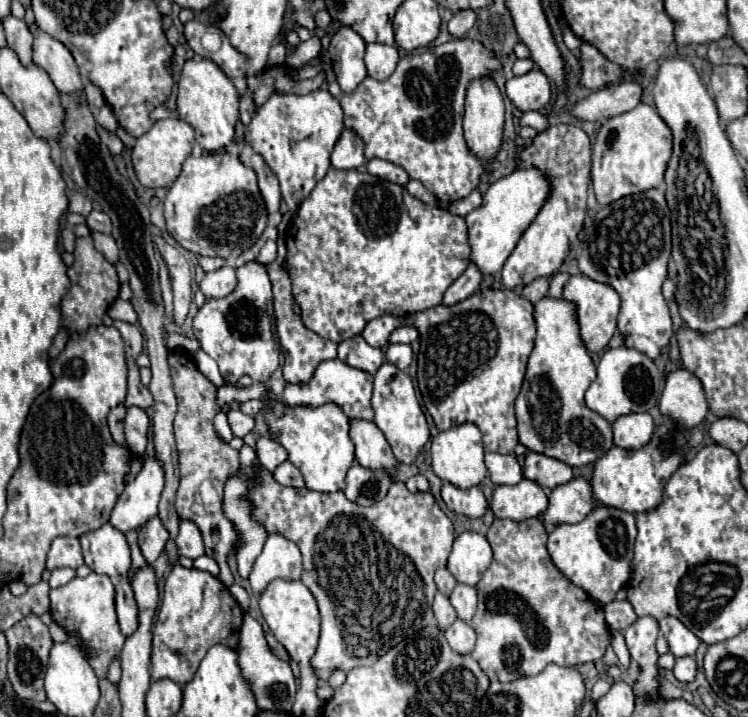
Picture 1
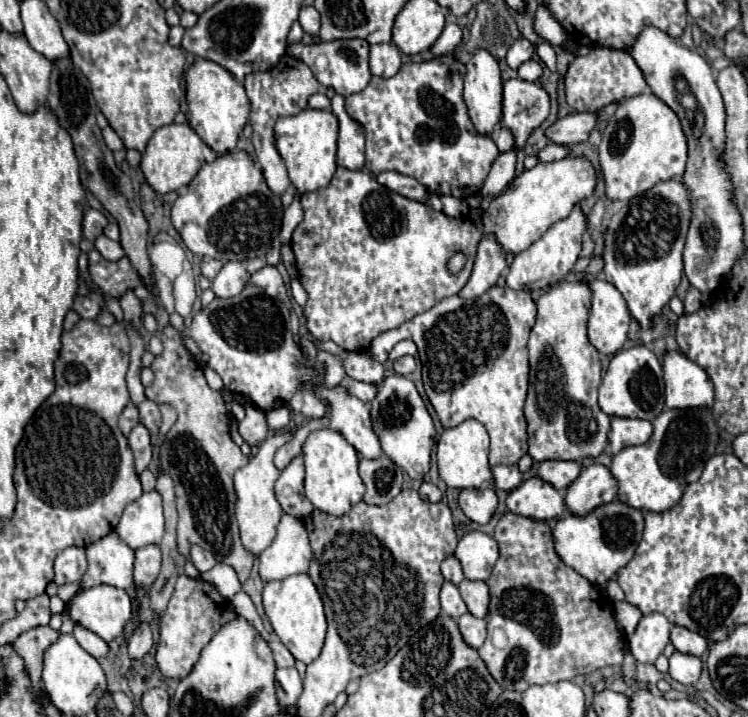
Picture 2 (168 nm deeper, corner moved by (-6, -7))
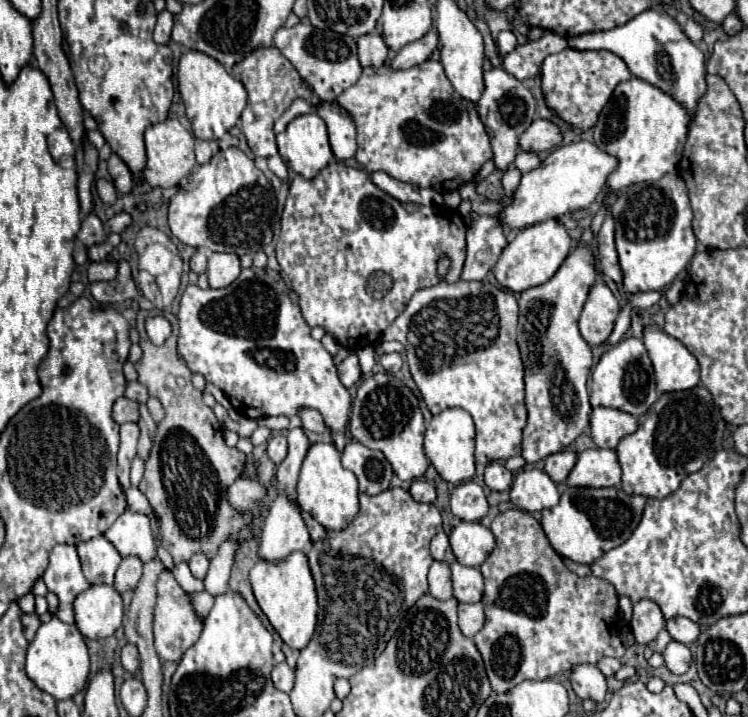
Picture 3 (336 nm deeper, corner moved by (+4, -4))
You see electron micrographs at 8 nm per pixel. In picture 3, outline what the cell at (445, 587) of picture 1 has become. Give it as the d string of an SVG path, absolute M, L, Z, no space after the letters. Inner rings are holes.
M445 532L435 534L435 538L431 540L431 556L435 560L443 560L447 564L451 564L455 560L455 556L451 552L451 546L449 546L449 538L447 538Z

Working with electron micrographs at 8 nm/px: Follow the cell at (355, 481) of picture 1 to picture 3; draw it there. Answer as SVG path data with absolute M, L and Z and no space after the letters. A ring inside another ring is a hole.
M349 440L341 454L341 462L359 480L359 492L379 494L389 488L393 470L381 450L371 450L357 440Z

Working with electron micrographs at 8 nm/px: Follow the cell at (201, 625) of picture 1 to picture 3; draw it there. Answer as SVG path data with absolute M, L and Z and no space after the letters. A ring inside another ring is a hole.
M163 570L157 580L157 604L155 604L155 618L153 618L153 630L155 630L155 650L163 662L177 662L181 660L183 652L193 646L201 634L203 622L195 616L195 610L191 606L189 594L177 584L173 574L169 570Z

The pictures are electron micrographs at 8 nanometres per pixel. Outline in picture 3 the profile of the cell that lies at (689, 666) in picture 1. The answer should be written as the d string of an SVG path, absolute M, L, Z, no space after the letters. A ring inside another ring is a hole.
M669 642L667 648L663 650L663 658L665 658L665 666L673 672L673 674L685 674L691 666L691 652L685 644L681 642Z

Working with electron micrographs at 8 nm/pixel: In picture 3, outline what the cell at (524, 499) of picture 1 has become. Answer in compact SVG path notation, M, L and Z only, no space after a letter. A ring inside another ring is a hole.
M521 470L511 484L511 502L519 510L537 512L555 506L559 502L559 492L543 470Z

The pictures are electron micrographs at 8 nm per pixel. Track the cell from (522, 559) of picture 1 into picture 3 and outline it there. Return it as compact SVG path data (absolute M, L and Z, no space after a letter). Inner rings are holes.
M507 510L497 514L491 524L497 544L489 558L479 566L485 578L483 606L487 622L475 634L477 650L485 660L489 682L497 694L511 690L523 680L545 680L577 664L597 664L605 656L621 658L625 646L619 636L619 594L613 584L595 576L577 576L569 572L561 556L549 544L541 524L523 510Z

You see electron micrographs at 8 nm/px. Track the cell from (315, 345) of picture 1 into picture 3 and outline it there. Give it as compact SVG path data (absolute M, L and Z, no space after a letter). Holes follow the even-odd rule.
M303 408L303 410L299 412L299 416L301 416L301 420L303 420L303 428L305 428L305 430L317 432L317 434L327 432L327 426L325 426L323 416L321 416L319 412L315 412L315 410L311 410L311 408Z

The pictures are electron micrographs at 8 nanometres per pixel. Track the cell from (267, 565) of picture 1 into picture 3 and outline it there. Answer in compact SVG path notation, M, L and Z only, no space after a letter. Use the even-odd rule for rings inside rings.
M279 494L261 528L259 556L267 562L279 562L295 550L305 550L309 542L309 532L299 506Z

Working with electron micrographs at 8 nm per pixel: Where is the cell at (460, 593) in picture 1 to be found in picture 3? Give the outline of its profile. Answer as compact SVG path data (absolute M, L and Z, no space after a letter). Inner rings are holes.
M457 560L451 564L453 596L459 602L479 602L483 596L483 574L479 568L461 566Z

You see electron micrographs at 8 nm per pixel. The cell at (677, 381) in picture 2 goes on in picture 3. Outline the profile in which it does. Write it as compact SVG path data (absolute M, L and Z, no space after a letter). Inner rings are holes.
M649 324L643 330L643 342L653 362L657 390L661 394L689 390L699 384L697 358L677 338Z

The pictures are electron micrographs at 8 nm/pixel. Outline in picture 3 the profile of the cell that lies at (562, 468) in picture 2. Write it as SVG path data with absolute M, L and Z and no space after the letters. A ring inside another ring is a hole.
M563 450L563 452L551 454L545 460L545 472L553 478L553 482L565 484L565 480L569 476L569 472L573 470L575 462L577 462L577 454L571 452L571 450Z

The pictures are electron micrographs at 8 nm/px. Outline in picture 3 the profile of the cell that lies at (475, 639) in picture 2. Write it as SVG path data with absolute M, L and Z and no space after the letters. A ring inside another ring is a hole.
M483 602L459 604L459 628L467 638L473 638L485 624Z

